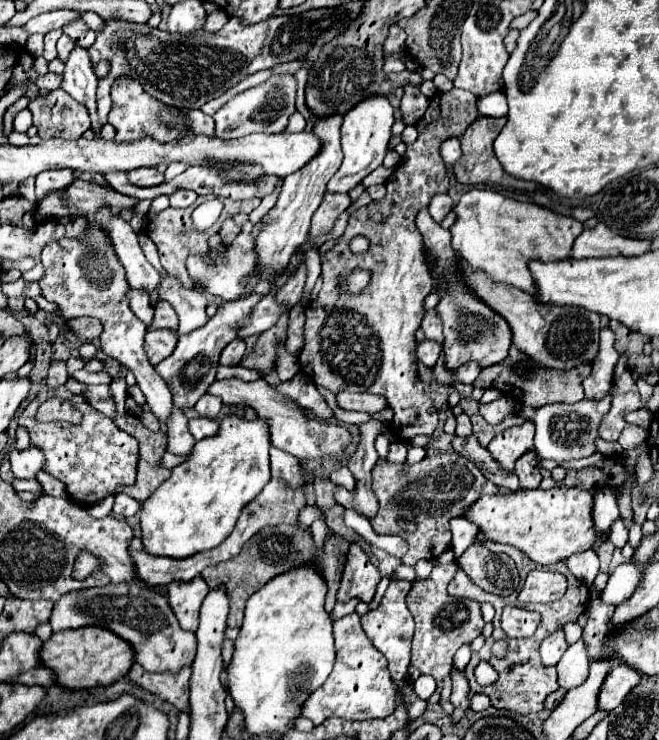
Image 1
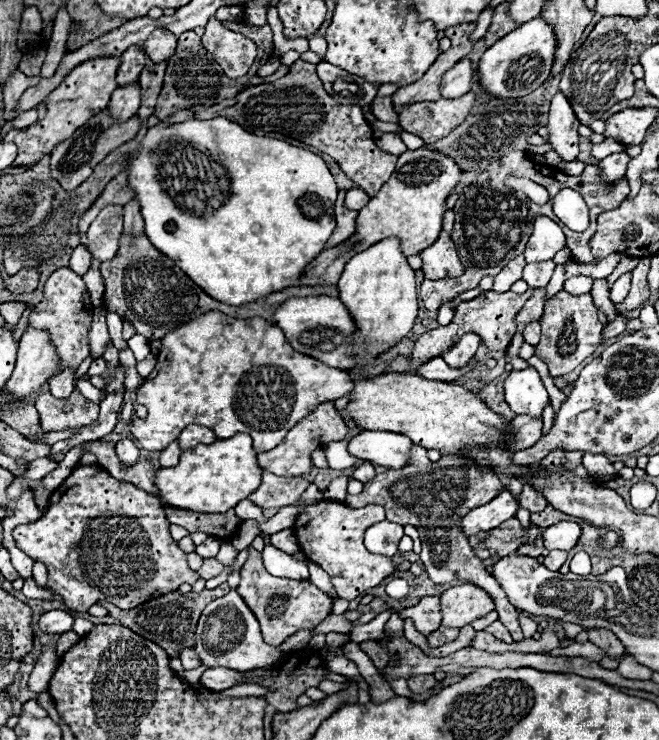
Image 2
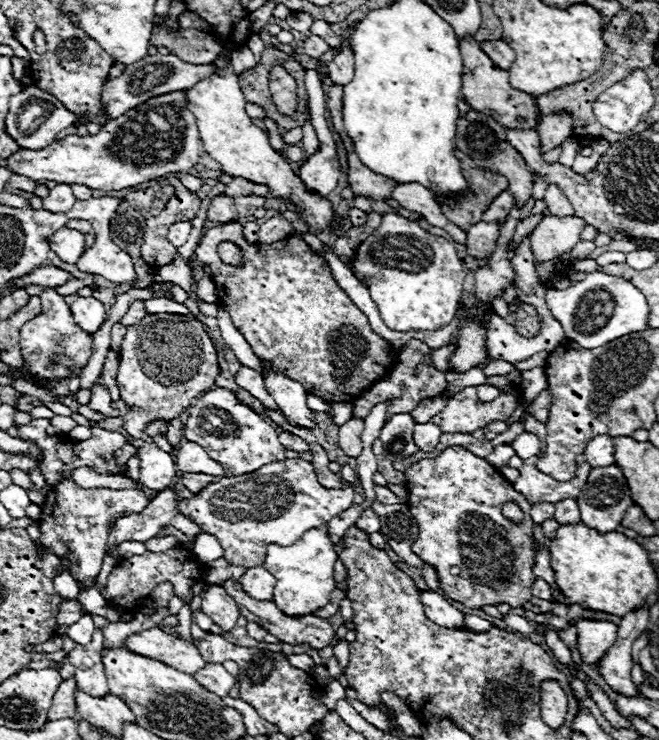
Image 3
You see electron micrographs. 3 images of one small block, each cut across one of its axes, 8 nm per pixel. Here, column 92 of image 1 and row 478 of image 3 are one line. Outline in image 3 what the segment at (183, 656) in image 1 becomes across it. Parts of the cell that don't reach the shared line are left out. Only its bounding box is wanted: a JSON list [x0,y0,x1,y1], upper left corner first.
[580,464,634,532]

